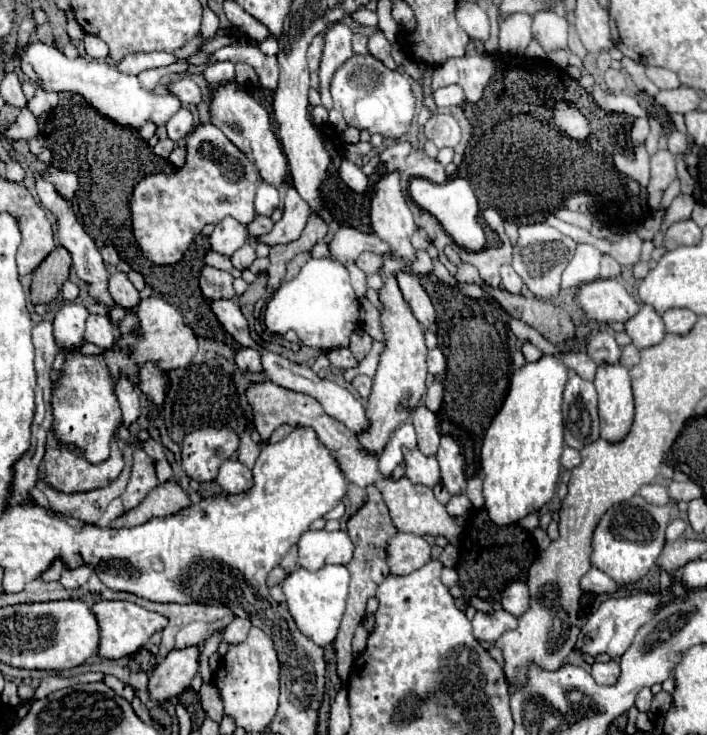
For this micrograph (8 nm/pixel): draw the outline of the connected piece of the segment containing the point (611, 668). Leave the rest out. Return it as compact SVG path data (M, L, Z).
M610 660L606 664L592 664L592 678L602 686L616 684L620 676L620 664L616 660Z

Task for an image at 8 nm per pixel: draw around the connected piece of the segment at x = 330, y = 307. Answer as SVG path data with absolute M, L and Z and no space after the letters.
M310 258L294 280L284 282L274 292L266 306L264 320L268 332L284 336L288 330L294 330L310 348L324 352L348 348L350 336L360 322L360 304L358 298L354 298L348 270L330 258Z

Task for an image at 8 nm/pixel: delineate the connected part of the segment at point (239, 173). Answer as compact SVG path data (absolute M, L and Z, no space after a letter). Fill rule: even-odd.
M200 124L186 136L186 162L171 174L158 173L136 184L130 198L132 228L142 254L154 264L178 262L206 224L232 216L248 226L256 218L254 194L262 184L258 168L212 124Z

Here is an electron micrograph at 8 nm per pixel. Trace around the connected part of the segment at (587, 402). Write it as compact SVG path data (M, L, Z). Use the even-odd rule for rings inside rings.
M572 374L566 382L562 414L564 414L564 442L570 448L582 450L598 440L598 410L596 388L592 382Z

